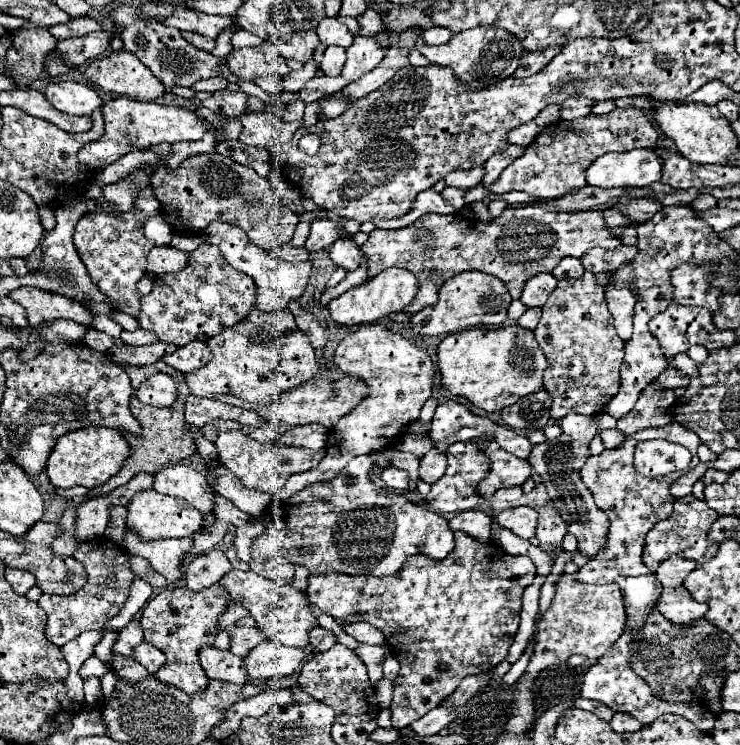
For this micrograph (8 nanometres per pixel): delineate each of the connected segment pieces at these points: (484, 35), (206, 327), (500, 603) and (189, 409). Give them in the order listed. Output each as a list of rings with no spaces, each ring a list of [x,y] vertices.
[[[474,27],[474,29],[466,29],[456,33],[448,43],[438,45],[438,47],[430,47],[424,43],[422,30],[416,30],[418,37],[414,47],[430,61],[430,63],[438,63],[438,65],[448,65],[454,69],[456,77],[464,83],[468,83],[470,87],[486,87],[488,83],[494,83],[496,79],[506,79],[510,75],[514,75],[520,57],[524,55],[524,47],[522,41],[512,35],[510,31],[504,31],[502,27]]]
[[[204,243],[190,253],[188,265],[182,271],[154,277],[154,289],[146,297],[142,297],[140,303],[142,303],[142,313],[138,317],[140,327],[156,333],[158,341],[180,347],[194,339],[210,339],[222,333],[224,329],[240,323],[256,305],[256,285],[248,275],[236,271],[234,267],[228,267],[222,251],[216,245]]]
[[[456,531],[456,547],[450,551],[450,555],[446,559],[430,559],[426,555],[416,555],[412,559],[408,559],[404,563],[404,567],[392,575],[392,577],[352,577],[352,575],[344,575],[344,573],[324,573],[324,575],[310,575],[308,577],[308,601],[312,605],[316,605],[320,611],[332,615],[334,619],[338,621],[346,621],[346,623],[356,623],[356,621],[366,621],[366,623],[372,623],[374,627],[378,627],[384,635],[386,635],[386,645],[390,647],[392,655],[400,661],[400,671],[398,671],[398,677],[394,681],[394,699],[392,699],[392,705],[390,705],[390,711],[392,711],[392,723],[396,729],[402,729],[410,723],[414,723],[416,719],[420,719],[426,711],[430,711],[432,707],[436,707],[438,703],[442,703],[444,699],[448,699],[454,689],[460,685],[460,681],[466,677],[466,675],[472,675],[472,673],[480,673],[480,671],[488,671],[488,667],[496,667],[508,653],[508,647],[512,645],[514,641],[514,635],[518,631],[518,625],[520,625],[520,607],[522,607],[522,593],[524,589],[532,583],[536,575],[536,567],[532,563],[532,559],[524,557],[524,555],[508,555],[498,543],[494,541],[488,541],[488,543],[482,543],[478,541],[476,537],[468,535],[468,533],[462,533],[462,531]]]
[[[190,395],[186,400],[184,409],[186,421],[194,427],[202,427],[206,423],[212,423],[214,419],[234,419],[252,427],[260,427],[264,423],[264,419],[260,415],[256,415],[254,411],[246,411],[246,409],[223,403],[214,398],[197,397]]]

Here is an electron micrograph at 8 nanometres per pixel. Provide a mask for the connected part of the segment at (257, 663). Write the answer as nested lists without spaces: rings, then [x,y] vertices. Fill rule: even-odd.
[[[264,641],[246,655],[244,663],[250,679],[288,677],[300,669],[304,657],[306,651],[300,647],[286,647],[274,641]]]

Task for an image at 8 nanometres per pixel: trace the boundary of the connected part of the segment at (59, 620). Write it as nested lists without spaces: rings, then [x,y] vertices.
[[[108,537],[86,541],[73,557],[84,565],[88,573],[86,587],[68,597],[42,593],[42,597],[38,599],[38,605],[48,615],[46,637],[58,647],[76,639],[84,631],[102,631],[106,621],[116,617],[118,611],[124,607],[130,595],[130,585],[136,577],[134,571],[130,569],[130,553],[122,547],[116,547],[114,541],[110,541]]]

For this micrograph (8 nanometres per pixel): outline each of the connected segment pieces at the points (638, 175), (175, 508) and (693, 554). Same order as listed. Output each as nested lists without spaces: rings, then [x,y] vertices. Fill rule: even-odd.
[[[654,149],[608,153],[596,159],[588,171],[588,185],[596,187],[648,187],[660,181],[662,157]]]
[[[154,489],[142,491],[136,495],[136,499],[132,499],[132,503],[128,505],[128,521],[126,525],[130,529],[134,529],[136,533],[140,533],[140,537],[144,541],[150,539],[172,539],[172,537],[188,537],[194,531],[202,529],[204,525],[204,515],[194,509],[190,503],[186,503],[180,497],[170,497],[170,495],[162,495]]]
[[[686,495],[674,501],[674,511],[668,519],[658,521],[646,535],[646,545],[644,545],[644,563],[650,571],[656,571],[656,567],[668,559],[670,555],[680,555],[686,559],[694,559],[696,563],[706,563],[712,559],[718,551],[718,543],[712,543],[708,537],[710,527],[718,519],[716,511],[712,511],[704,499],[696,499],[694,495]]]

